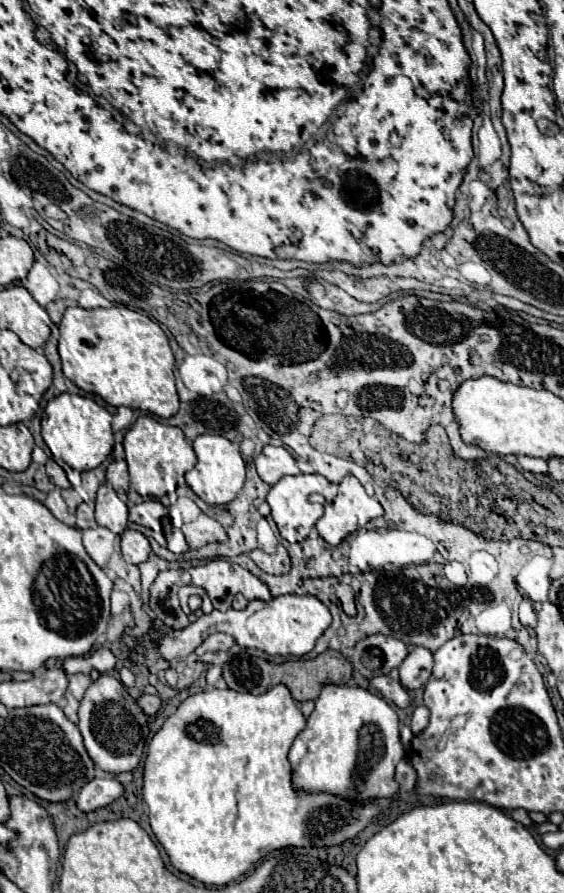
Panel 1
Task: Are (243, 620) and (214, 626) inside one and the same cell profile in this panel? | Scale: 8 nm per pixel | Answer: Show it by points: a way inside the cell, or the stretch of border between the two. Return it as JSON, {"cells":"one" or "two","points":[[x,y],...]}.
{"cells":"one","points":[[227,627]]}

